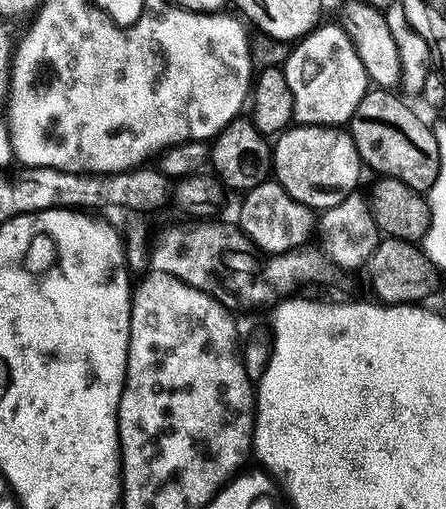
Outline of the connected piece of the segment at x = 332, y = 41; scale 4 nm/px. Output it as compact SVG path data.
M337 22L319 25L309 35L302 36L290 48L284 70L288 89L292 89L293 122L312 127L349 124L356 105L371 86L364 65L344 29Z

